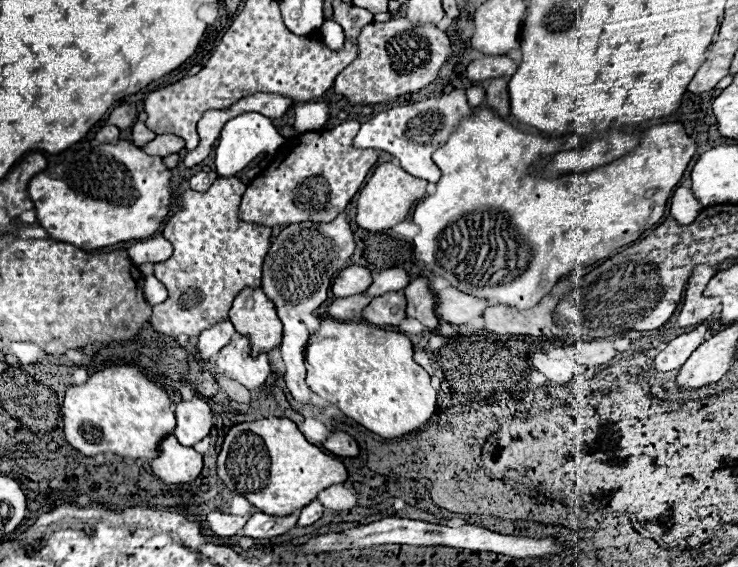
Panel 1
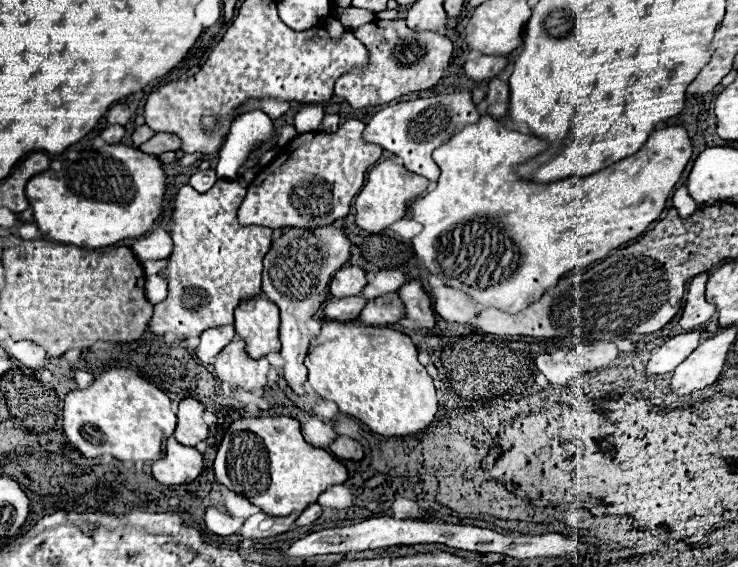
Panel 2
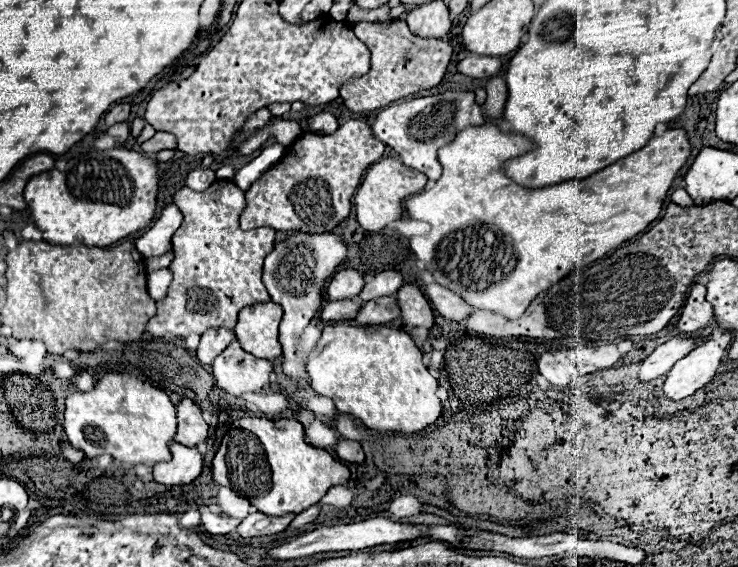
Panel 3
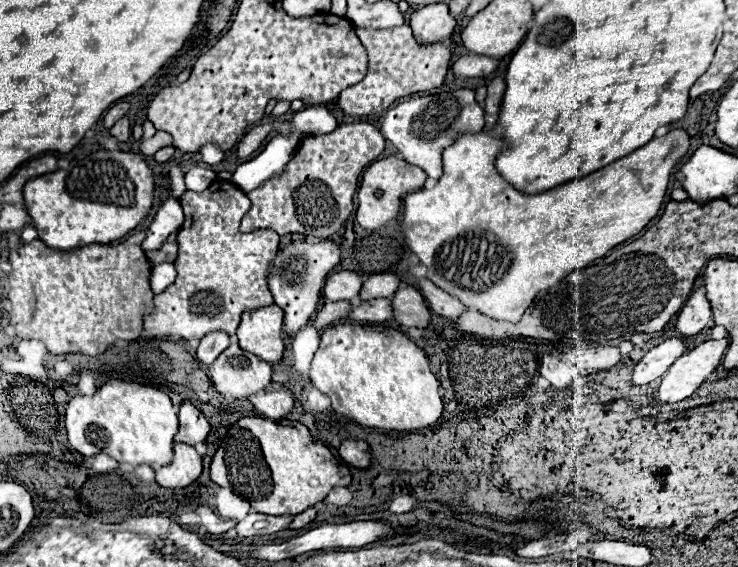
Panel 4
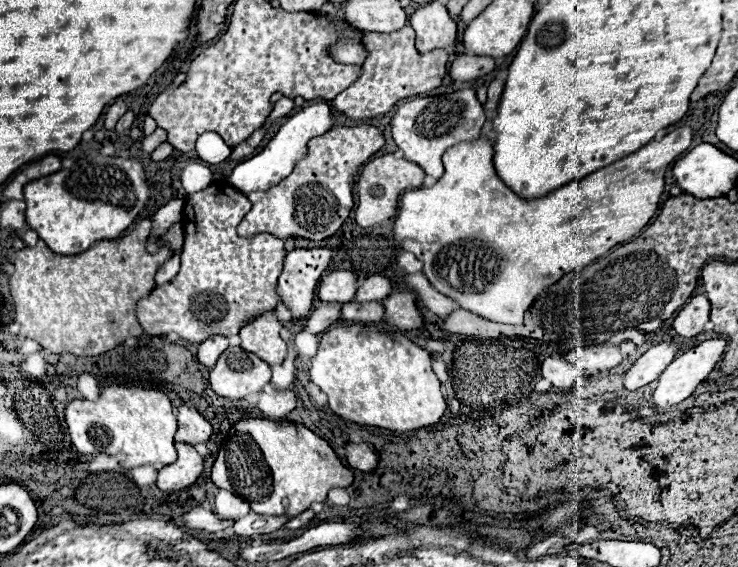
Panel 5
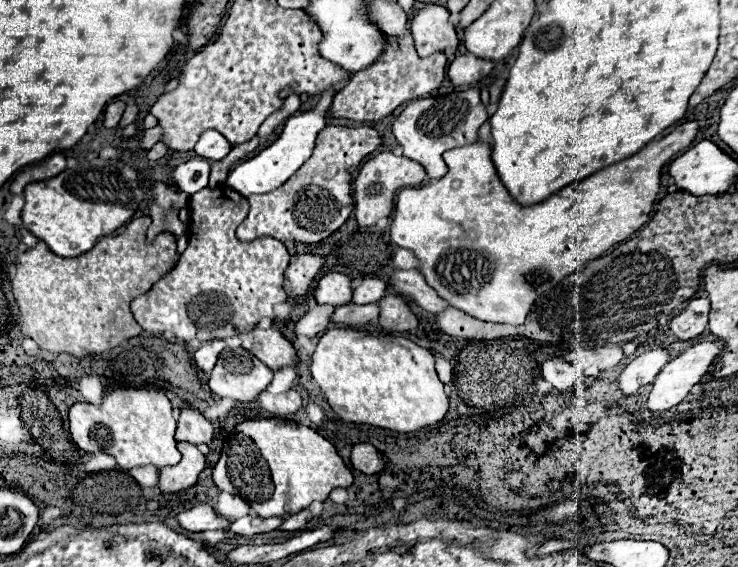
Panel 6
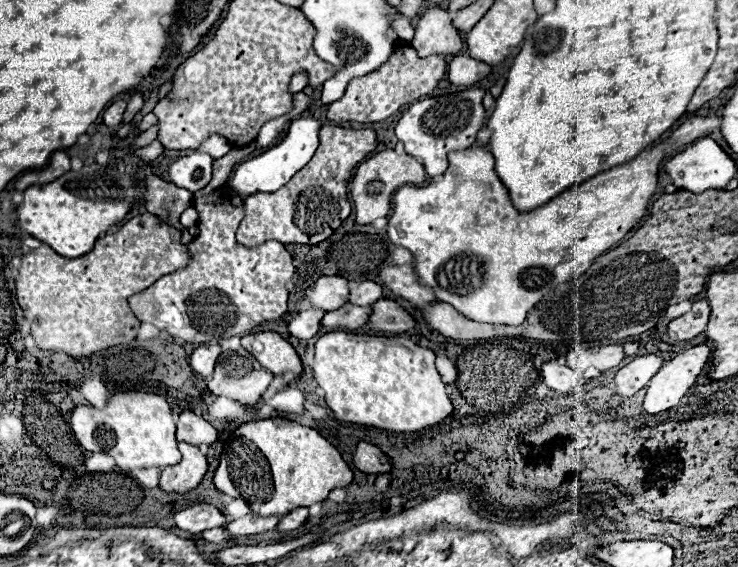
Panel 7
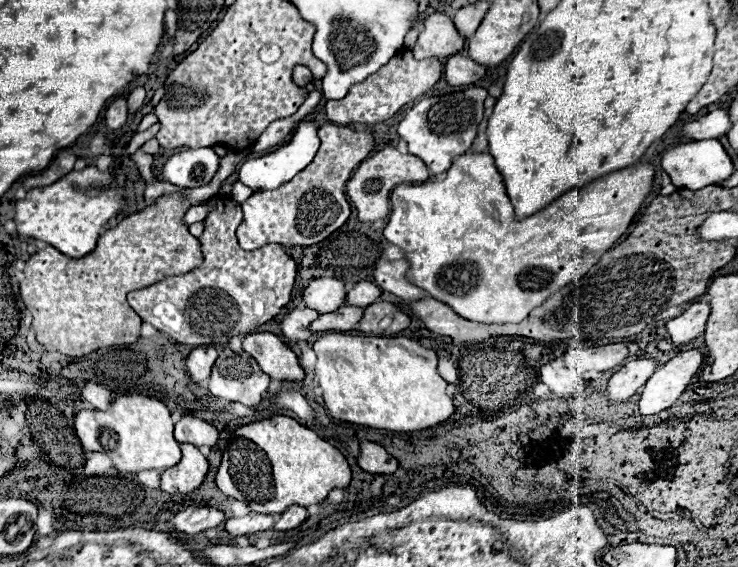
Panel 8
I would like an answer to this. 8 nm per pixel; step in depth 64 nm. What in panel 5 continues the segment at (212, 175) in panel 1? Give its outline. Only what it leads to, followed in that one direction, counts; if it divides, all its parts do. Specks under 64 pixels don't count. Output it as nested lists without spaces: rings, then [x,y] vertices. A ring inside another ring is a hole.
[[[194,162],[194,164],[188,164],[186,168],[180,170],[180,180],[182,180],[182,186],[188,194],[200,192],[208,184],[212,184],[212,170],[204,164]]]

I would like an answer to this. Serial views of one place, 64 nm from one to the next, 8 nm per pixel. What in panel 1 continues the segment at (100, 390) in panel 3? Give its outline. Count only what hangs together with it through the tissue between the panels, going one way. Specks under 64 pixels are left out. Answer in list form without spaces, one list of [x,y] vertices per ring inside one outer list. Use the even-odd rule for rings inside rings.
[[[110,366],[90,376],[82,386],[70,386],[62,414],[68,444],[84,456],[112,452],[122,458],[150,460],[156,458],[160,442],[176,426],[168,394],[132,366]]]

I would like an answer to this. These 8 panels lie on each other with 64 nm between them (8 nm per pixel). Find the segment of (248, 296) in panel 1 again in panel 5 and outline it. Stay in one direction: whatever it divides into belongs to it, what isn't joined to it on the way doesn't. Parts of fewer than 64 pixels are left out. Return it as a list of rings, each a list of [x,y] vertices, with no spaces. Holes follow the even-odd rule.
[[[266,312],[240,330],[240,338],[242,338],[240,346],[244,350],[254,352],[270,366],[278,366],[286,360],[288,354],[286,342],[280,338],[280,328],[282,322],[276,318],[276,314]]]

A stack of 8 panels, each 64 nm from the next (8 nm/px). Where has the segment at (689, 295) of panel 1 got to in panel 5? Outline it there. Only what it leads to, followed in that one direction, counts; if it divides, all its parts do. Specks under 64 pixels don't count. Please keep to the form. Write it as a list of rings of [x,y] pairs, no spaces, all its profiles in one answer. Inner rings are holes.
[[[700,294],[700,296],[692,296],[686,302],[686,306],[676,314],[672,328],[682,338],[694,338],[704,330],[708,320],[710,320],[710,302],[704,294]]]

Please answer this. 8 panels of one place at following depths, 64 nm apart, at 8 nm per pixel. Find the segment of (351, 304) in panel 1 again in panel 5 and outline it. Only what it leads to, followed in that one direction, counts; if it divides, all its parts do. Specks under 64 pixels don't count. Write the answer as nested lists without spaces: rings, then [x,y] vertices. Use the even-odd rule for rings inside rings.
[[[338,302],[320,304],[318,308],[314,308],[310,312],[308,322],[304,322],[304,330],[308,330],[310,334],[324,332],[332,322],[336,322],[340,318],[340,308],[342,308],[342,304],[338,304]]]

